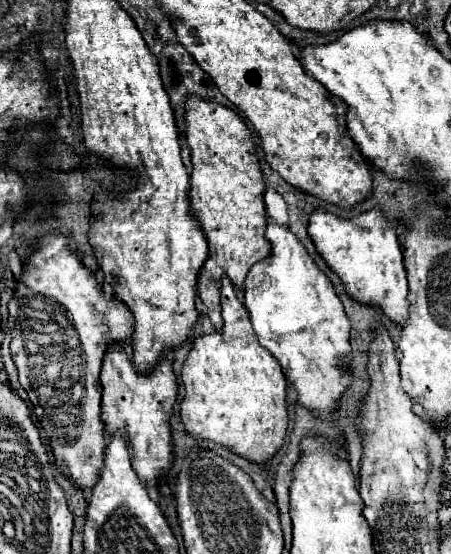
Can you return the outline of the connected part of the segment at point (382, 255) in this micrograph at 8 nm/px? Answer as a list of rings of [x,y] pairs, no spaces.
[[[317,208],[309,218],[309,236],[329,268],[343,280],[349,296],[365,304],[381,306],[391,320],[399,326],[405,324],[409,302],[403,252],[395,234],[395,224],[387,220],[381,208],[371,208],[363,218],[355,220],[341,220]]]

